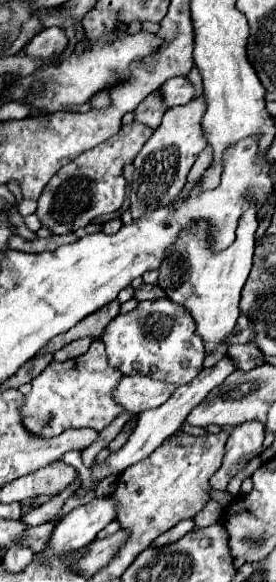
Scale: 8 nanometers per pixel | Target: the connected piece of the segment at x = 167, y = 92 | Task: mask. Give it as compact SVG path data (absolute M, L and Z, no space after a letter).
M171 77L171 79L167 79L167 81L159 87L159 93L161 93L163 103L171 109L171 107L185 105L185 103L191 101L191 97L193 97L193 85L189 83L189 79Z

